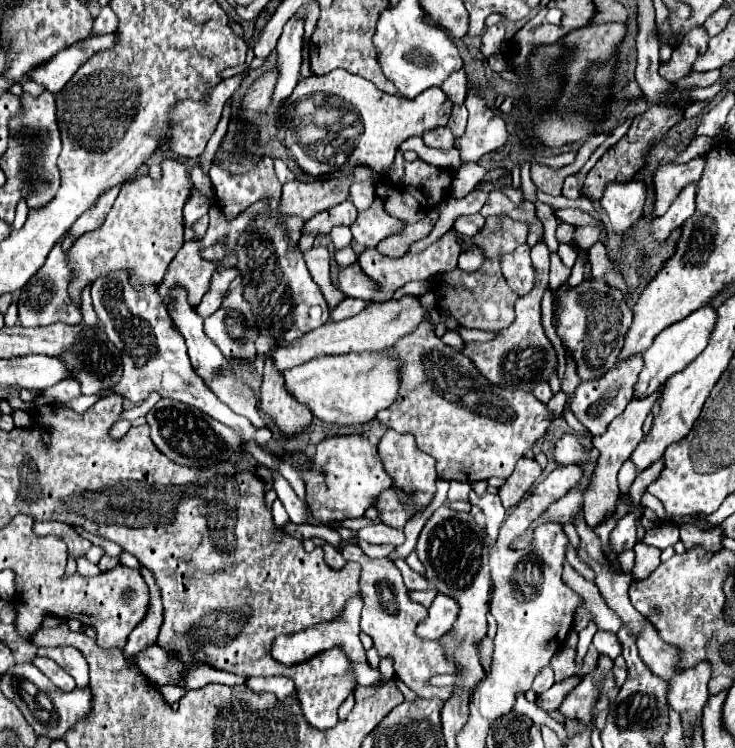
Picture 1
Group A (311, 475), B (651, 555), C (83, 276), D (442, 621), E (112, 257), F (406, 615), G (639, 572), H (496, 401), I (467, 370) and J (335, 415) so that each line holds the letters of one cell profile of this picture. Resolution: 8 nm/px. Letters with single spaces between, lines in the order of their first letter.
A
B G
C E
D
F
H I
J

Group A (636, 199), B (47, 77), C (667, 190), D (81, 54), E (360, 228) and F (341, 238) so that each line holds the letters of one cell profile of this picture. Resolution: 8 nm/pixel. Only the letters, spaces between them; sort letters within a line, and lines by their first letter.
A
B D
C
E
F

